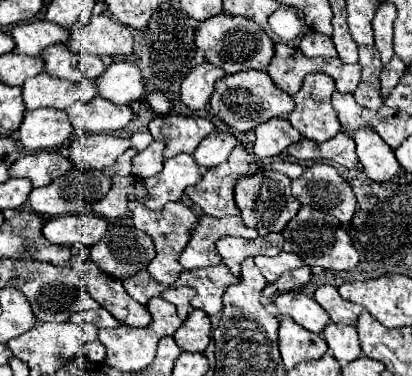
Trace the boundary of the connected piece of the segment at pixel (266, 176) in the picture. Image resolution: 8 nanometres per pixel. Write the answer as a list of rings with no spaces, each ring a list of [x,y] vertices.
[[[260,170],[252,176],[240,178],[236,184],[236,204],[240,208],[244,224],[258,230],[260,236],[266,236],[270,232],[282,232],[282,228],[296,216],[302,206],[290,192],[290,178],[272,170]]]

